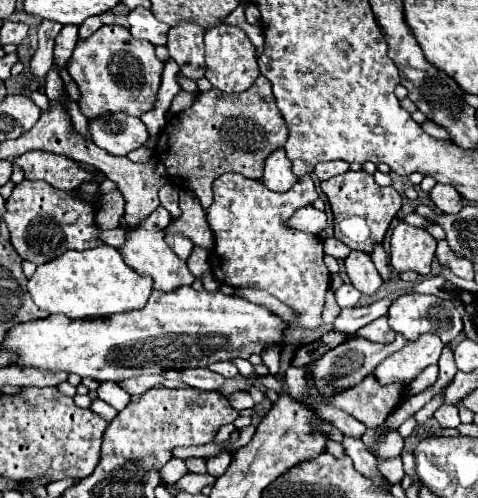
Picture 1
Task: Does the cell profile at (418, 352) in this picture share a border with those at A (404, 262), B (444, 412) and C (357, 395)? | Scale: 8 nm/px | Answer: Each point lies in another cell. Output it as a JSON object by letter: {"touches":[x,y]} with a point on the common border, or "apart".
{"A":"apart","B":"apart","C":{"touches":[386,384]}}

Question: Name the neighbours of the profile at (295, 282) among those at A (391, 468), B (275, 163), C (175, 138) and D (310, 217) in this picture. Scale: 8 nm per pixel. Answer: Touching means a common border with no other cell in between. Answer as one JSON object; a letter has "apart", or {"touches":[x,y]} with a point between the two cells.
{"A":"apart","B":{"touches":[278,192]},"C":{"touches":[225,173]},"D":{"touches":[299,229]}}

